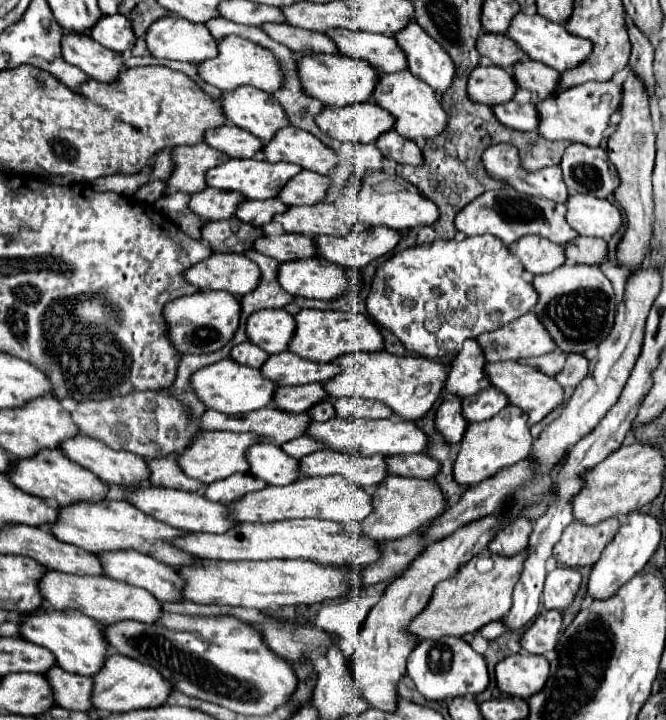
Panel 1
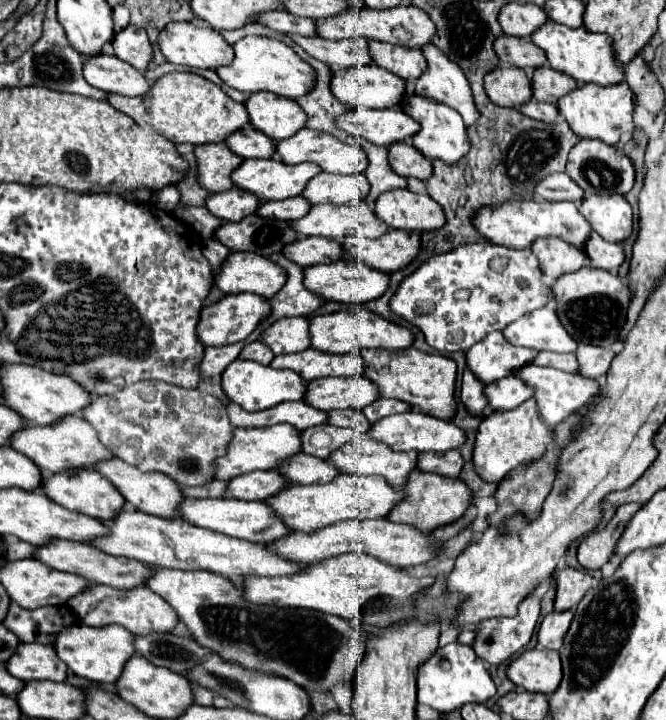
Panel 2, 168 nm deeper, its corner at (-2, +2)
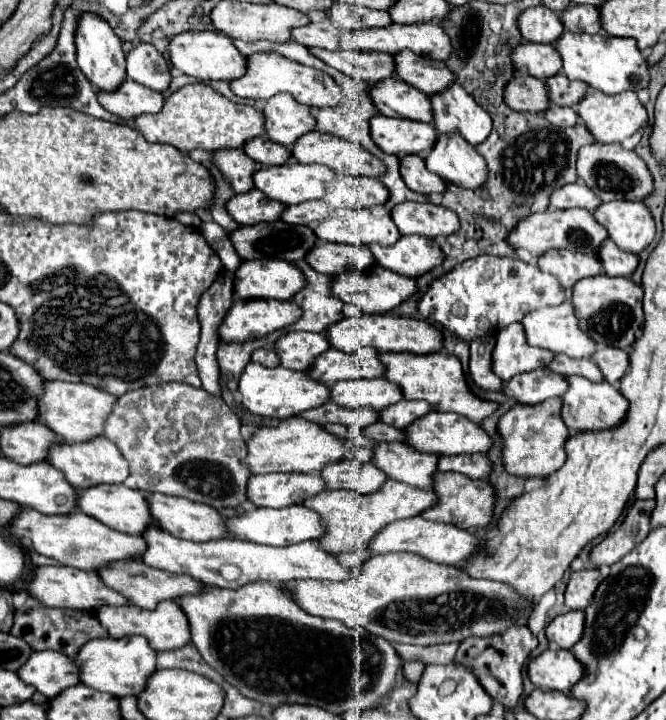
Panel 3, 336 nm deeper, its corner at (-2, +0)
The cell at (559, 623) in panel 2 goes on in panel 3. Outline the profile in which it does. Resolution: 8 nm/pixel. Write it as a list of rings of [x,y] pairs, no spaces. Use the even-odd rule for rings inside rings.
[[[570,610],[566,614],[556,616],[550,622],[546,634],[548,634],[548,640],[552,642],[552,646],[572,648],[574,642],[578,642],[578,638],[582,638],[582,626],[584,626],[584,612]]]

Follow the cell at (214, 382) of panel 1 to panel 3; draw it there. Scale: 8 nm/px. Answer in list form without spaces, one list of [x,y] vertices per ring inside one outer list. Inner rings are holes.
[[[250,362],[240,378],[240,394],[242,394],[242,404],[248,408],[252,414],[258,416],[268,416],[268,418],[290,418],[298,416],[304,410],[310,410],[314,406],[322,406],[324,402],[330,400],[330,388],[318,380],[312,380],[304,372],[288,370],[284,366],[276,368],[266,368],[262,364]]]

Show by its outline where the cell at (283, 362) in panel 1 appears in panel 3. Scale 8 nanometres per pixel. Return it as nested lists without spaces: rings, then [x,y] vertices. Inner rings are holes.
[[[328,348],[314,360],[308,376],[318,382],[338,382],[354,378],[378,378],[384,374],[386,366],[380,362],[380,352],[374,348],[360,348],[352,354]]]

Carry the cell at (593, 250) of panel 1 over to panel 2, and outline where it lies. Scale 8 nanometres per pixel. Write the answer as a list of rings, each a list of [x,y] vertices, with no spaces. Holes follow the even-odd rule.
[[[590,232],[588,240],[586,240],[586,258],[588,264],[594,268],[602,268],[602,270],[616,270],[622,262],[624,262],[624,252],[620,244],[612,244],[606,242],[602,236],[598,236],[596,232]]]

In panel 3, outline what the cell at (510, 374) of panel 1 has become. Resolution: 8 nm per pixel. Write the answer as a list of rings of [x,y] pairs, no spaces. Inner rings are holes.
[[[568,376],[566,380],[570,382],[570,388],[562,396],[564,398],[562,418],[564,418],[570,434],[592,432],[592,430],[610,430],[610,428],[620,426],[626,420],[628,400],[620,394],[618,388],[614,388],[608,382],[590,382],[582,376]]]

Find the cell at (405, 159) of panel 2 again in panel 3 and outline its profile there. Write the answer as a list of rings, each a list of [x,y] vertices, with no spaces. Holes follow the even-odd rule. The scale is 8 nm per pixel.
[[[406,156],[400,162],[400,174],[406,182],[406,186],[414,192],[420,194],[444,194],[446,192],[446,182],[438,176],[432,174],[422,156]]]

